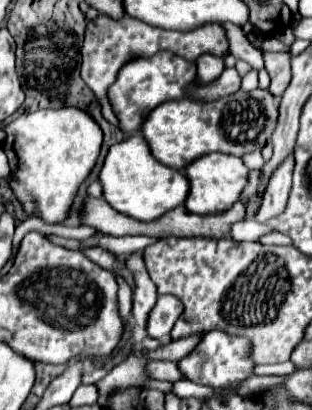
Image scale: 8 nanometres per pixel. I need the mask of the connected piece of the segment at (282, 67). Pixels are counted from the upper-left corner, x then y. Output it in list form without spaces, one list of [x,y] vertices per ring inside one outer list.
[[[266,53],[264,55],[266,61],[266,71],[270,75],[269,91],[275,96],[281,96],[283,93],[275,93],[277,89],[284,89],[288,87],[291,78],[291,55],[288,53]]]

